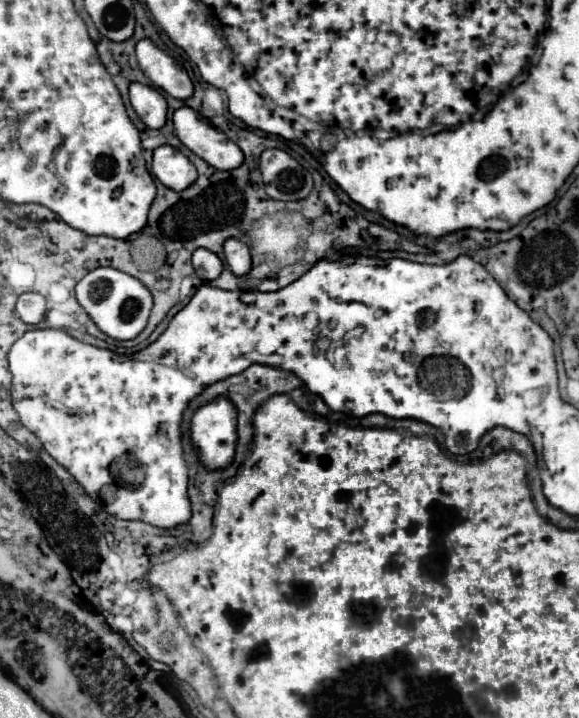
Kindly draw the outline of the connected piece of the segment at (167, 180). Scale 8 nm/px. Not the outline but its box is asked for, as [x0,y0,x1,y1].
[151,145,197,191]

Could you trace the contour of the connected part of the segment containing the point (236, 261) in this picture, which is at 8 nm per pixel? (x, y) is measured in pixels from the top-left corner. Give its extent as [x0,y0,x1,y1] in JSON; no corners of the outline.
[223,237,251,275]

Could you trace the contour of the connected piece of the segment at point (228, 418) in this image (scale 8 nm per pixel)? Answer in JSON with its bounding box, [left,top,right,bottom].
[191,397,237,469]

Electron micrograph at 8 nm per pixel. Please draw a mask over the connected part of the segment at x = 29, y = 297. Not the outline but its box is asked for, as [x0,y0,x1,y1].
[15,293,47,325]

